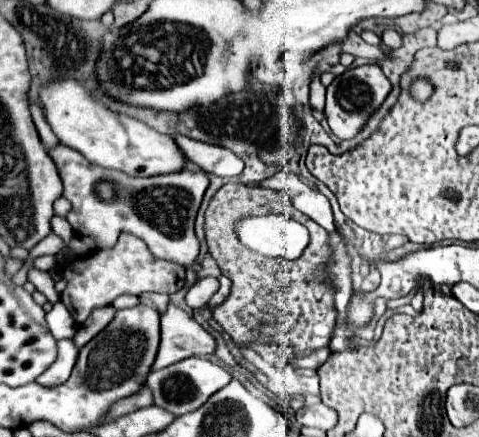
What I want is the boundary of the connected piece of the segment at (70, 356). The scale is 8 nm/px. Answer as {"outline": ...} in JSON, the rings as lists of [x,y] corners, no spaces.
{"outline":[[[63,339],[63,341],[57,341],[57,349],[59,349],[59,355],[57,359],[53,361],[53,365],[43,373],[39,375],[35,381],[43,387],[53,387],[53,385],[61,385],[69,379],[71,375],[71,369],[77,361],[77,353],[79,349],[73,345],[71,339]]]}

